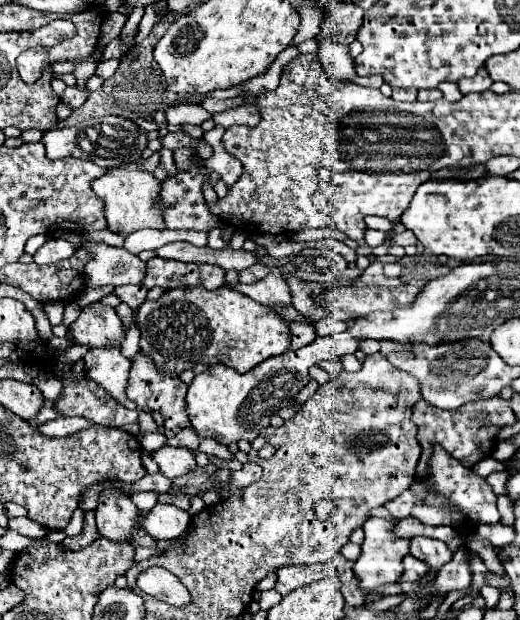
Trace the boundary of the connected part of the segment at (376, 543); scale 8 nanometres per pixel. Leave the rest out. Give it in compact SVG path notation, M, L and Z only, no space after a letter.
M370 517L362 527L366 539L362 543L362 553L360 553L358 561L354 563L354 573L360 579L362 589L378 589L382 585L390 585L390 583L400 581L400 575L404 571L402 559L410 553L410 539L396 537L392 527L394 527L392 521L378 519L378 517Z

